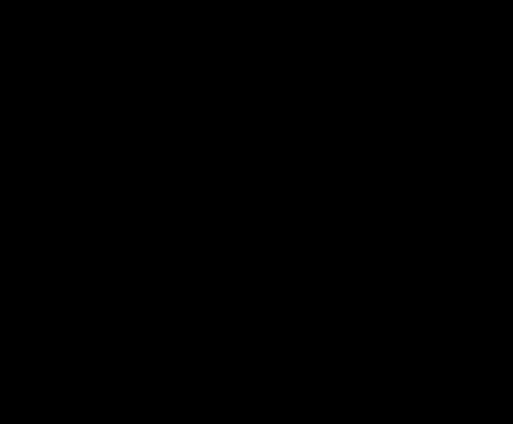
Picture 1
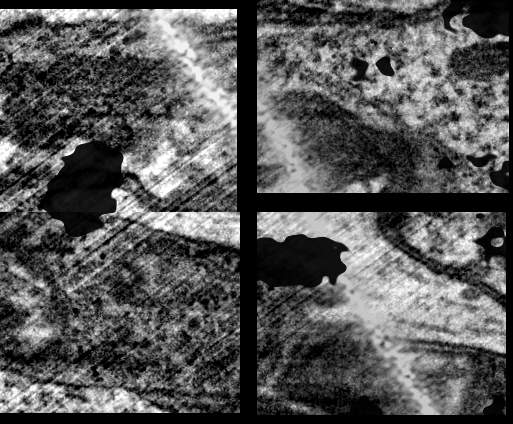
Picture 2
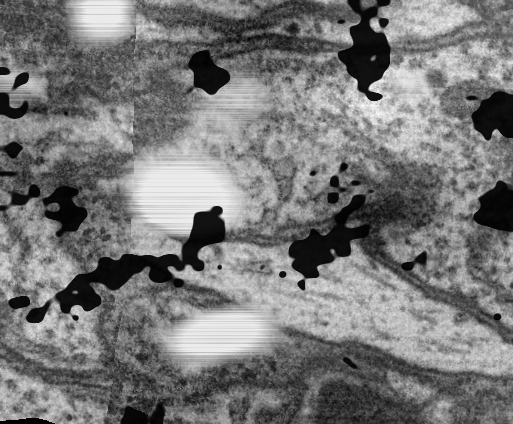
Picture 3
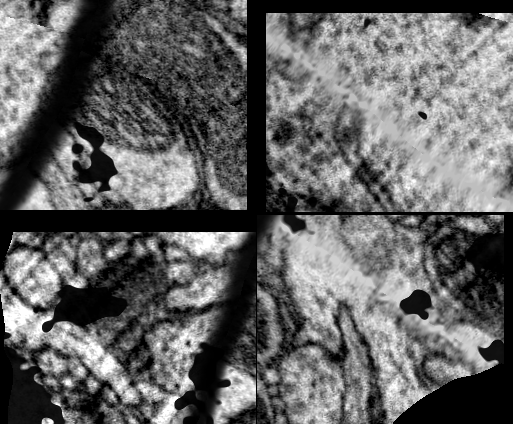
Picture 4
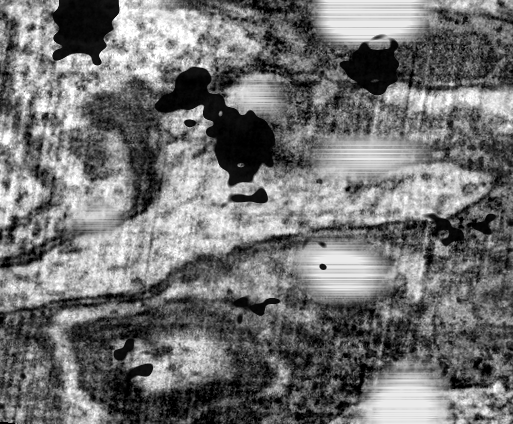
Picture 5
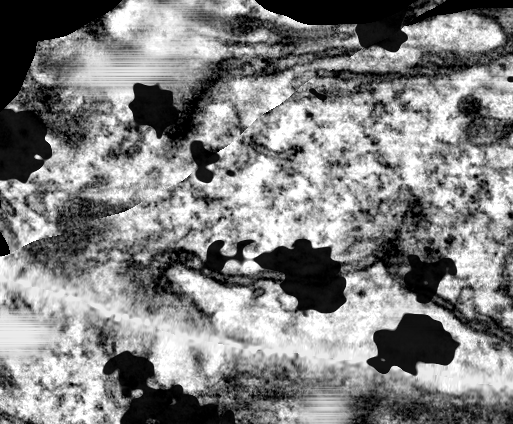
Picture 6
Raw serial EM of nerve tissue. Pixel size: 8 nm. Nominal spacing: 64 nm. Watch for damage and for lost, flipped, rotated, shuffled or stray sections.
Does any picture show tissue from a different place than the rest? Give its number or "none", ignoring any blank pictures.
4

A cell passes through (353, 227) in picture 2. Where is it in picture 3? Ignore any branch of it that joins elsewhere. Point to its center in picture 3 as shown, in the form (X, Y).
(325, 286)

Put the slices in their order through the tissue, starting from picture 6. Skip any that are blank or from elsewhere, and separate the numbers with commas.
6, 3, 2, 5

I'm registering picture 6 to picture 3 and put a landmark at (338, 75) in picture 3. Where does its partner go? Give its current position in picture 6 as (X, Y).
(371, 106)

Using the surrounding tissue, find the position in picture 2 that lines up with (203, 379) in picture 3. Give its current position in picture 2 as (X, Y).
(183, 335)

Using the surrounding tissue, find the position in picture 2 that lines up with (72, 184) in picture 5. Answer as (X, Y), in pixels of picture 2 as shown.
(481, 229)

